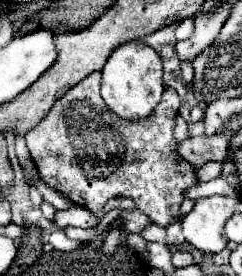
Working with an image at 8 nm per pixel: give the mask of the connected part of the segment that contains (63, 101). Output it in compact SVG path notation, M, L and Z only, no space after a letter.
M92 73L86 79L82 79L78 85L74 85L64 97L60 97L50 113L26 133L26 145L30 149L30 155L40 171L40 177L66 195L72 203L86 207L88 211L96 213L96 209L102 209L108 199L122 195L132 197L136 207L142 209L144 215L148 215L156 225L168 227L170 223L180 219L180 203L184 199L184 191L198 183L196 175L192 173L192 167L180 159L176 151L176 139L172 135L174 131L174 119L180 107L178 93L172 87L164 89L162 101L152 111L152 115L140 119L140 121L124 121L108 111L106 103L100 97L100 73Z

